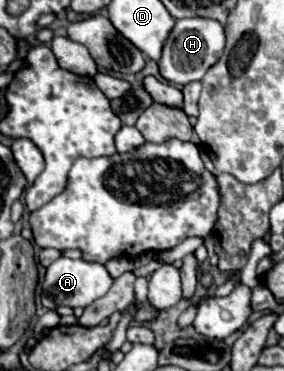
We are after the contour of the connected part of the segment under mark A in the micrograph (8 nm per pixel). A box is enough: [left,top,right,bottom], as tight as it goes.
[41,257,113,309]

